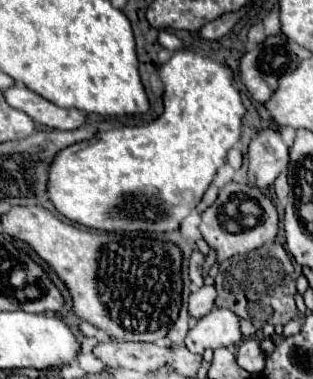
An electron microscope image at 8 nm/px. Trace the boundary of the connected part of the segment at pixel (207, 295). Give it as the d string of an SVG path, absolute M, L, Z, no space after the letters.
M202 286L198 292L190 292L190 296L188 296L188 314L190 314L190 318L206 316L214 306L214 298L216 298L214 286Z

